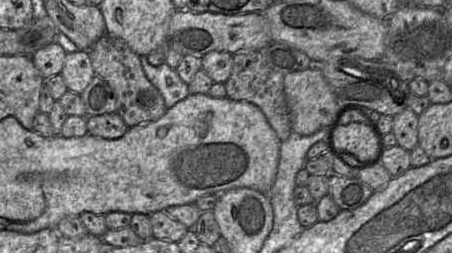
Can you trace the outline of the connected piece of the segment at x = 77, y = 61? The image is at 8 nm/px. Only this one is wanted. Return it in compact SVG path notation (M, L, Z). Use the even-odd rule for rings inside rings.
M88 52L67 53L60 74L69 91L82 93L95 76Z

